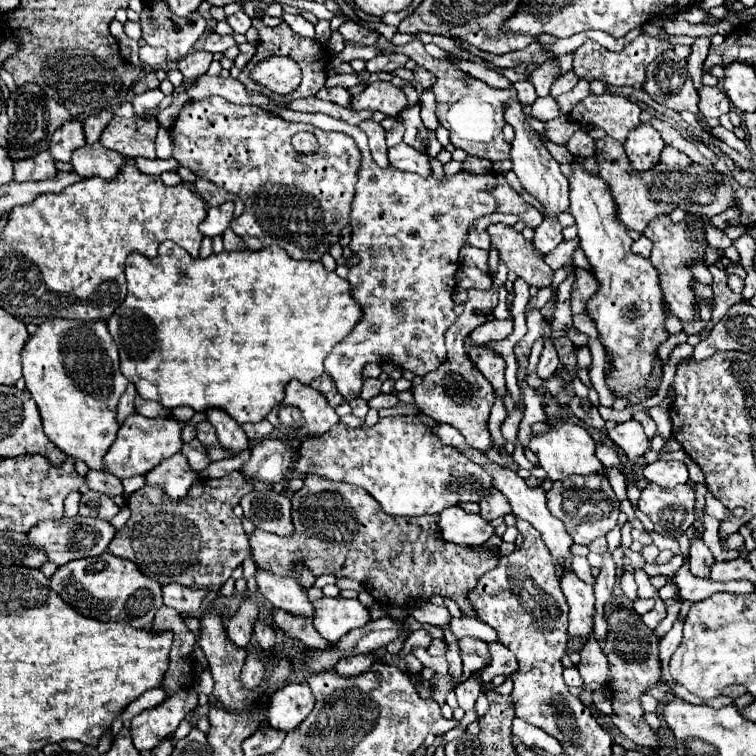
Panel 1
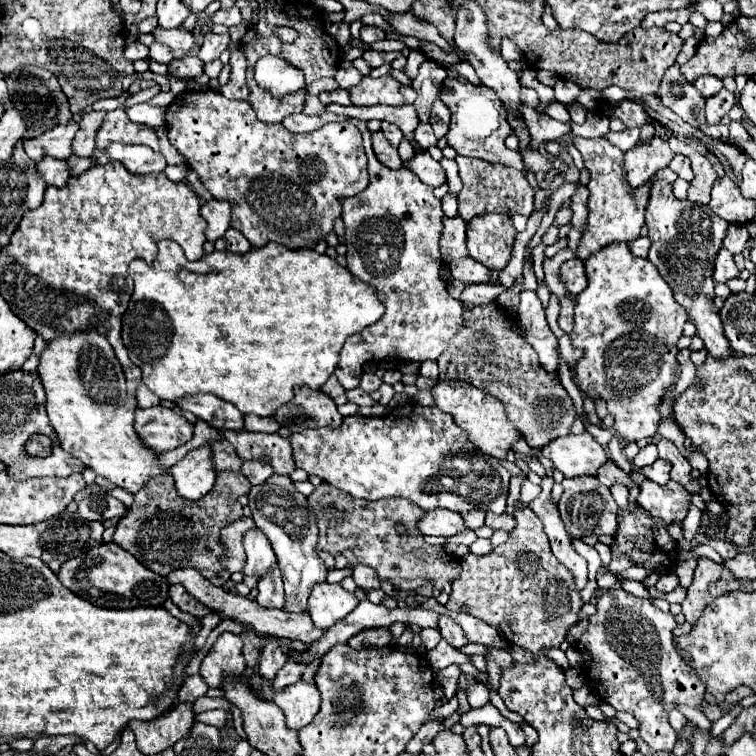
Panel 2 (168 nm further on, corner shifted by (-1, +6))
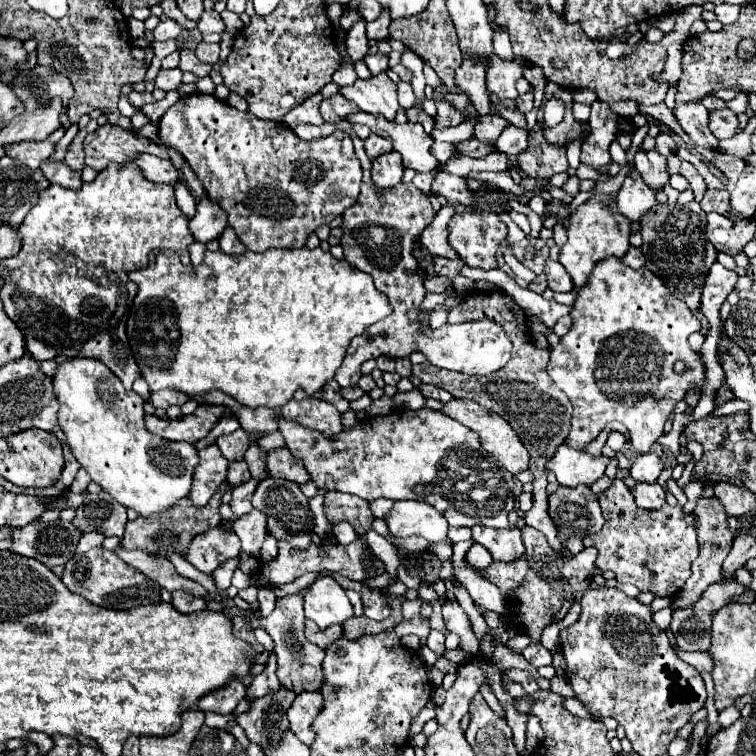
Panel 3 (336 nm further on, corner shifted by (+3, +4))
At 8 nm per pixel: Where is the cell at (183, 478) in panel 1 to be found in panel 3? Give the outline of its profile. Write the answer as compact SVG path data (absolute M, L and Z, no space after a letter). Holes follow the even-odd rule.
M216 444L200 450L198 456L200 456L200 464L196 466L194 472L194 486L190 498L196 506L204 506L216 494L216 490L220 490L226 484L228 460L222 456Z

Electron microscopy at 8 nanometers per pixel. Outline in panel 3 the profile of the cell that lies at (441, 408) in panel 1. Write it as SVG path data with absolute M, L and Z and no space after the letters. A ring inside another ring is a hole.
M458 398L452 400L452 402L448 402L448 404L444 404L444 412L446 412L450 418L454 418L454 420L462 422L464 426L468 426L470 430L474 430L474 432L480 436L482 448L484 448L488 454L496 456L498 462L500 462L506 470L510 470L514 476L516 476L518 472L522 472L522 470L528 470L530 454L528 454L528 450L524 448L524 444L520 442L518 434L512 430L512 426L510 426L502 416L496 416L496 412L488 412L488 408L484 408L484 406L480 406L480 404L472 402L472 400L458 400Z

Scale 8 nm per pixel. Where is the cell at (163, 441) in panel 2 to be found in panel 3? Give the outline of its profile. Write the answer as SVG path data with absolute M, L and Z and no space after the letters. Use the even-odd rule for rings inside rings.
M200 406L192 416L180 416L174 420L154 414L146 416L146 428L148 432L154 432L168 440L186 440L190 444L196 444L208 436L212 424L220 420L220 412L224 412L224 406Z

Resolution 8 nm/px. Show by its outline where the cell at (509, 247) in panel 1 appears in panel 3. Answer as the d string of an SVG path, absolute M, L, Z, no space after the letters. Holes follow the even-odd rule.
M458 210L456 216L452 216L448 224L448 242L456 250L456 254L462 258L464 264L472 268L490 270L496 268L496 248L502 240L506 240L508 228L494 212L486 210Z

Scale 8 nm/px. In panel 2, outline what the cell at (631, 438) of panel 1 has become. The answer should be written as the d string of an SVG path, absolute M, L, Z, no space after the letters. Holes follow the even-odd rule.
M612 242L612 246L604 246L604 250L598 250L596 254L592 254L586 262L586 276L588 276L588 288L584 292L578 294L578 304L576 304L576 310L574 310L574 330L570 332L570 340L572 340L572 346L574 348L580 348L582 350L582 358L578 360L578 382L580 382L580 388L584 392L588 392L588 396L592 398L604 398L606 404L608 404L608 412L614 416L614 430L618 432L618 436L622 436L626 442L638 442L638 440L644 440L644 438L652 438L656 434L656 426L660 422L660 416L656 412L656 404L658 400L664 396L666 388L670 388L674 384L674 366L676 366L676 354L678 354L678 348L676 348L676 342L678 338L682 336L682 326L684 322L688 320L684 308L674 300L672 296L672 288L664 282L664 278L660 276L660 272L656 270L656 266L648 260L648 258L636 258L628 244L626 242Z

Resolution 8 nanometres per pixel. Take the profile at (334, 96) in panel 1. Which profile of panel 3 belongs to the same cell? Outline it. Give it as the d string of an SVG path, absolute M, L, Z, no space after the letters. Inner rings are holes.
M334 94L334 96L322 100L322 104L320 104L320 112L322 112L324 122L336 124L336 122L340 122L340 120L346 120L350 114L360 112L360 110L358 110L356 104L352 104L350 100L344 100L344 96Z

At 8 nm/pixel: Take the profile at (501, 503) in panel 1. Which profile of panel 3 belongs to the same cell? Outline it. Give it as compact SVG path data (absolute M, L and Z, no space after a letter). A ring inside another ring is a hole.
M474 526L472 528L472 538L482 544L496 562L512 562L518 560L526 548L522 542L522 532L518 528L486 528L486 526Z

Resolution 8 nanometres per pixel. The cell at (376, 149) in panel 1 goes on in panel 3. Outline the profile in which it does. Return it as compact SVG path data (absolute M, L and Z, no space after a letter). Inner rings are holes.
M388 152L386 156L378 156L372 162L372 182L378 190L390 190L400 184L404 174L402 160L396 152Z

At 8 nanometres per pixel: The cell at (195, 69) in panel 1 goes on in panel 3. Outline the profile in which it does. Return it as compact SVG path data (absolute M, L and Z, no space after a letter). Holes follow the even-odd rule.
M162 68L154 86L168 92L168 90L178 90L180 82L182 82L182 70L180 68L174 68L174 70L164 70Z

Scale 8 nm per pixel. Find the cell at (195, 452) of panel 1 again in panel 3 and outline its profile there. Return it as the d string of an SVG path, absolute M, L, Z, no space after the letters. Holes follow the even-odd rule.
M232 462L230 468L228 468L228 484L232 488L244 484L244 480L250 480L250 470L246 466L246 462Z

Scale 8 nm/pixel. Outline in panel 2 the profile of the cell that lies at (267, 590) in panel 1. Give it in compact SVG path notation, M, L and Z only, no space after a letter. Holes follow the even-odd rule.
M250 530L244 534L244 548L248 562L242 570L246 576L258 576L264 578L270 572L270 566L276 566L276 554L272 552L272 546L268 538L260 530Z

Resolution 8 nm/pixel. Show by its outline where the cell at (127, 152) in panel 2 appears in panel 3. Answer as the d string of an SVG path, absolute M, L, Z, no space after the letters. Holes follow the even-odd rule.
M144 154L144 156L138 156L134 162L136 162L136 166L144 172L144 176L146 176L150 182L176 184L176 182L180 180L180 170L176 170L176 168L172 166L172 162L168 162L168 160L162 160L162 158Z

